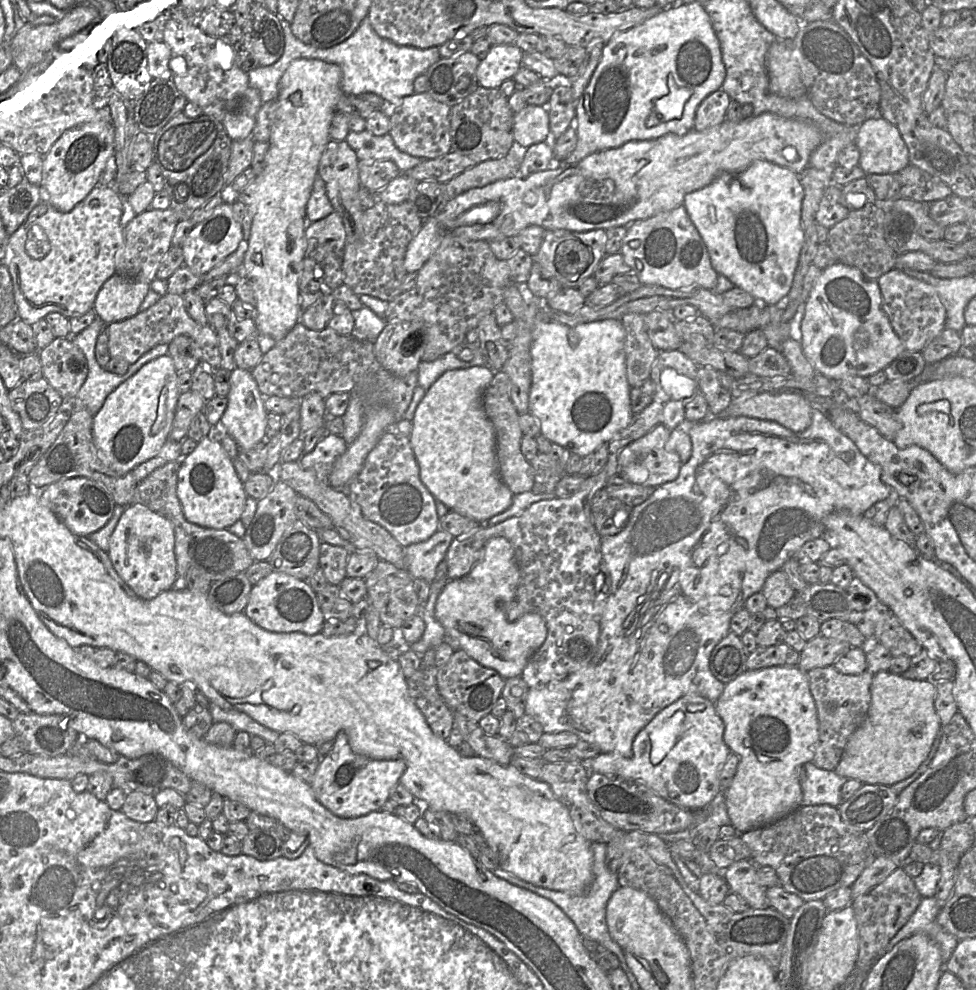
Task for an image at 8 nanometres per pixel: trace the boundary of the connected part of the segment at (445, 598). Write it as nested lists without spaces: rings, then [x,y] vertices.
[[[493,537],[484,546],[483,555],[472,570],[464,577],[448,580],[435,605],[435,617],[444,627],[446,634],[456,639],[470,657],[481,665],[495,670],[504,679],[521,676],[532,655],[541,647],[547,637],[544,618],[537,613],[527,613],[510,621],[505,605],[515,600],[520,583],[520,569],[512,544],[504,537]]]

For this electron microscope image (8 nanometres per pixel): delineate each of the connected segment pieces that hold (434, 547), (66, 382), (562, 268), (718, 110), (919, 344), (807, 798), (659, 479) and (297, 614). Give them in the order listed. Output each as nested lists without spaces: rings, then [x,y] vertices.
[[[439,529],[427,540],[404,547],[407,572],[414,579],[432,583],[436,577],[437,566],[445,559],[453,540],[450,533]]]
[[[56,337],[48,346],[38,350],[43,377],[65,399],[75,399],[88,376],[87,360],[83,352],[74,344],[71,337]]]
[[[565,229],[546,230],[539,252],[534,261],[553,275],[562,288],[577,288],[592,277],[599,263],[607,255],[605,229],[572,232]]]
[[[722,89],[708,95],[697,108],[693,131],[705,131],[725,121],[731,101],[730,96]]]
[[[893,268],[877,279],[882,308],[906,349],[922,352],[946,328],[946,308],[936,289],[900,268]]]
[[[813,761],[805,763],[804,776],[800,781],[802,806],[827,804],[838,807],[844,801],[841,787],[847,780],[834,770],[819,768]]]
[[[658,425],[648,433],[624,447],[618,456],[619,474],[627,481],[649,487],[658,487],[675,480],[681,470],[682,462],[670,439],[672,430]]]
[[[271,572],[253,585],[243,612],[257,626],[275,633],[300,632],[314,635],[321,632],[325,622],[317,594],[307,581],[281,572]]]

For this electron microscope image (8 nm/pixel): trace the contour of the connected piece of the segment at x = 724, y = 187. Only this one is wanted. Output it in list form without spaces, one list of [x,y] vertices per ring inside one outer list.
[[[757,160],[747,169],[736,173],[725,173],[715,178],[707,186],[688,193],[683,200],[688,216],[703,239],[709,252],[712,267],[719,275],[727,277],[736,287],[741,288],[751,294],[756,302],[762,304],[775,305],[783,297],[787,296],[791,290],[794,275],[800,258],[801,249],[804,242],[804,230],[801,222],[801,209],[804,197],[804,188],[799,176],[789,168],[782,167],[766,160]]]

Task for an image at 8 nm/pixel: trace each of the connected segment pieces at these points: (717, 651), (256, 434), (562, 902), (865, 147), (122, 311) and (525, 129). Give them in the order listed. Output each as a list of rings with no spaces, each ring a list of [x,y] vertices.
[[[730,632],[713,649],[709,661],[710,670],[716,679],[727,684],[747,671],[749,653],[741,638]]]
[[[237,368],[232,371],[227,399],[228,406],[220,422],[225,426],[228,435],[236,441],[240,451],[249,450],[260,443],[265,436],[268,417],[264,407],[265,397],[259,391],[250,370]]]
[[[594,842],[591,844],[591,849],[594,855],[593,862],[593,880],[590,886],[582,893],[571,893],[567,891],[558,891],[552,890],[540,886],[536,886],[529,882],[526,882],[514,874],[503,870],[501,867],[498,867],[496,870],[492,871],[495,876],[506,880],[507,882],[530,890],[542,897],[545,897],[552,902],[554,902],[557,906],[559,906],[564,913],[574,922],[582,936],[589,937],[592,940],[598,941],[600,944],[609,948],[610,951],[616,953],[619,957],[620,964],[623,970],[630,971],[628,968],[624,953],[621,947],[613,940],[608,930],[607,922],[606,922],[606,906],[611,898],[612,894],[617,890],[618,882],[614,873],[611,873],[606,867],[604,860],[606,855],[606,843],[597,843]]]
[[[881,116],[860,124],[854,143],[860,150],[859,165],[866,174],[898,172],[910,164],[899,129]]]
[[[115,273],[100,288],[92,309],[105,324],[120,322],[139,312],[149,290],[149,284]]]
[[[528,104],[514,114],[513,135],[516,147],[527,148],[551,140],[546,106]]]

